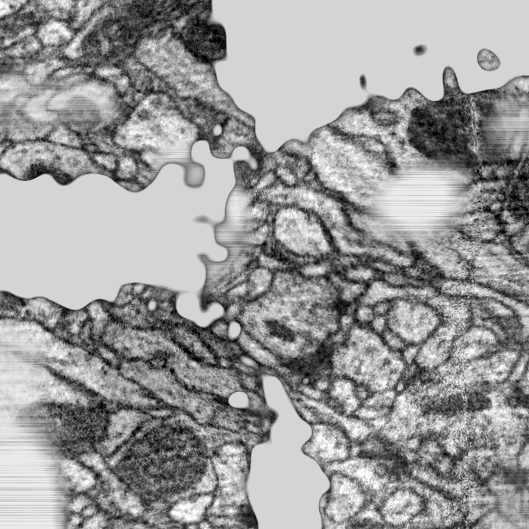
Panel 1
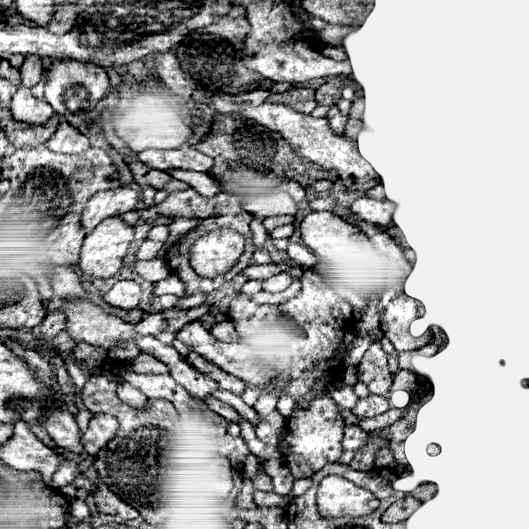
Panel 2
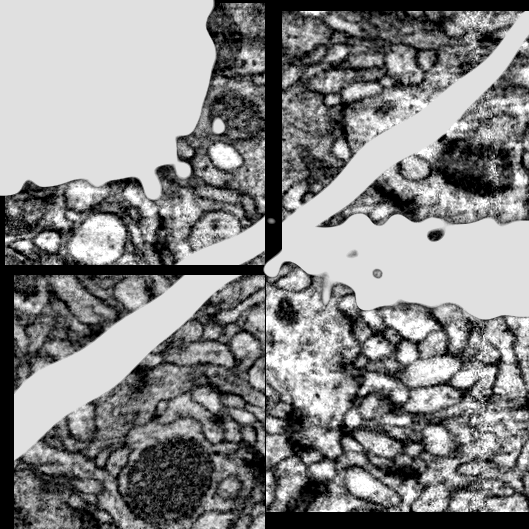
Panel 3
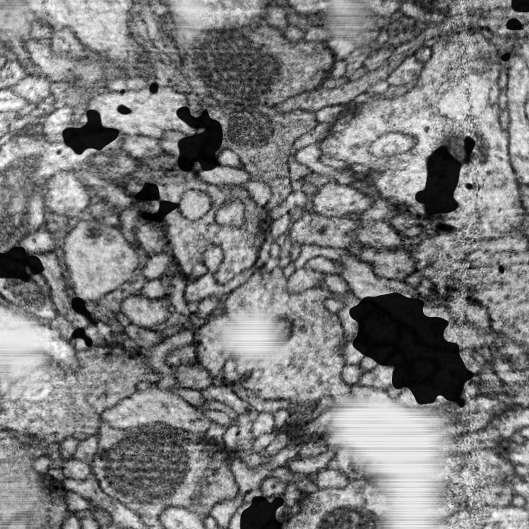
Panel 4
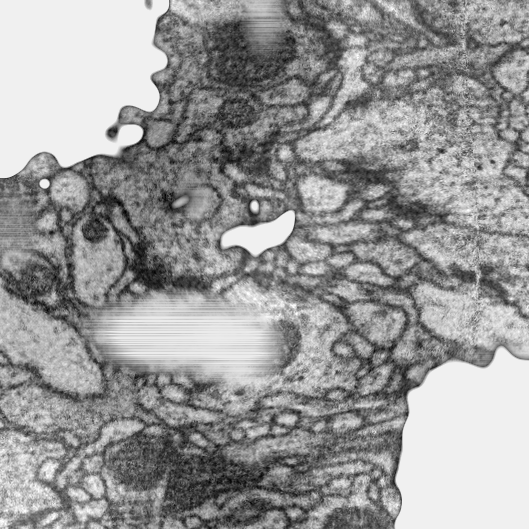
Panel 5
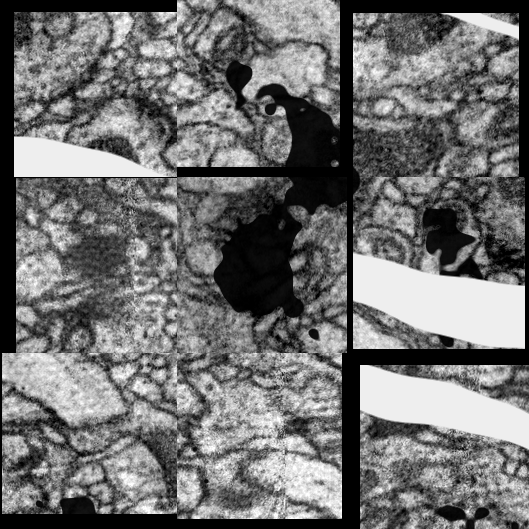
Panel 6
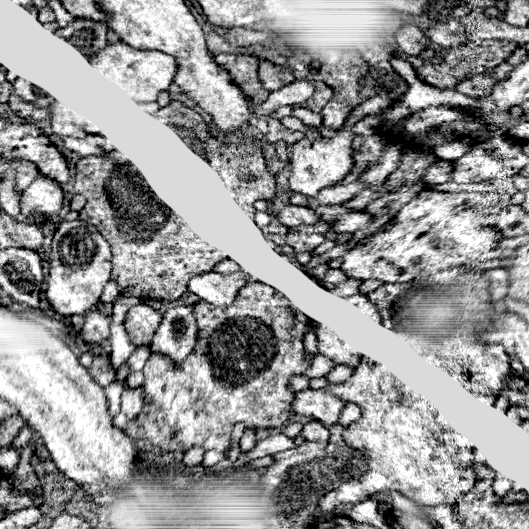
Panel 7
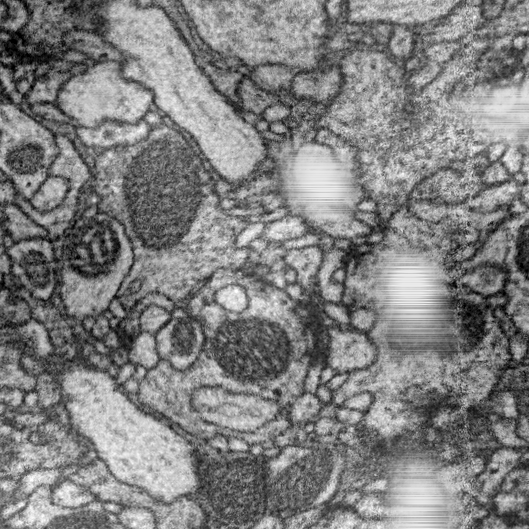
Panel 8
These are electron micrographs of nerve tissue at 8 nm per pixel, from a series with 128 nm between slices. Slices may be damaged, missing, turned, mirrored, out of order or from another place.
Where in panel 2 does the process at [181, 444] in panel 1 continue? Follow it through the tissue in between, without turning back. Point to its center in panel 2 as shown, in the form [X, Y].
[153, 467]

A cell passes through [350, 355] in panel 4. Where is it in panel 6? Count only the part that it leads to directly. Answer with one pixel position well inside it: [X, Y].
[176, 157]

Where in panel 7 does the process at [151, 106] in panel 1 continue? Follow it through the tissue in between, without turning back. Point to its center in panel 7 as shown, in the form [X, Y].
[119, 74]

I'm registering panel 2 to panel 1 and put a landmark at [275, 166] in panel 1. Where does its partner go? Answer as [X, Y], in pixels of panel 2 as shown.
[290, 170]

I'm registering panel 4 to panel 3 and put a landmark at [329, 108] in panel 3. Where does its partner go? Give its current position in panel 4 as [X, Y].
[327, 120]

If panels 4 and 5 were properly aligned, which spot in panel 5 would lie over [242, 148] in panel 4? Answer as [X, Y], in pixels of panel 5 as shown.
[222, 141]

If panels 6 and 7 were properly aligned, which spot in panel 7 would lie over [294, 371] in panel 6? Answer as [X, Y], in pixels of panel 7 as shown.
[518, 192]

